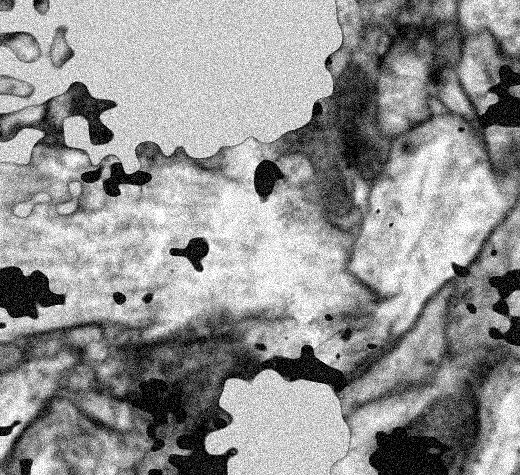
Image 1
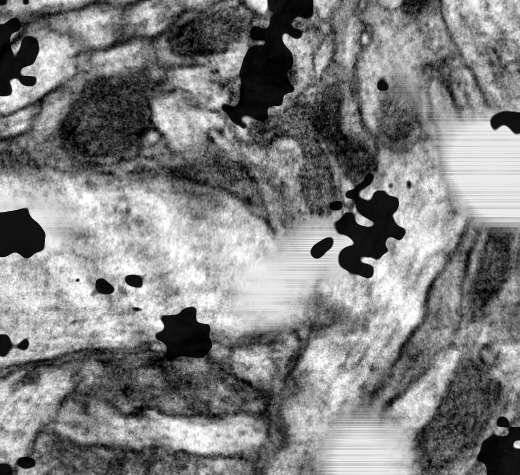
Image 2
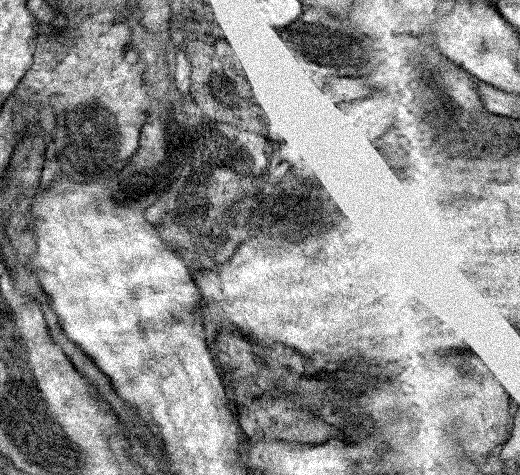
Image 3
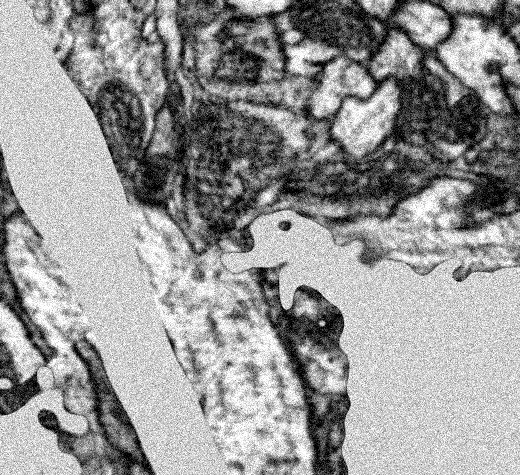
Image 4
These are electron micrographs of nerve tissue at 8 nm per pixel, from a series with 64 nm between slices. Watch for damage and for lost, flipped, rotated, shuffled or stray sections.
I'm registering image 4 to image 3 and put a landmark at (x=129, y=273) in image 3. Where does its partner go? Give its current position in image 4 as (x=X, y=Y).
(x=169, y=272)

